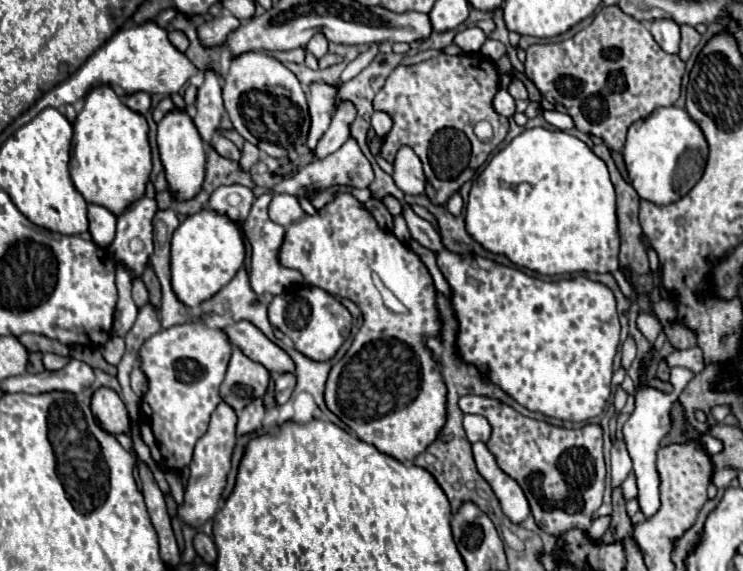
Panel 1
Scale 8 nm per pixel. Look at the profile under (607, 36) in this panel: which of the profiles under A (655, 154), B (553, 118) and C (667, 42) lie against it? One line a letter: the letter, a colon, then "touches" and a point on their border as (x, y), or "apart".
A: touches (642, 118)
B: touches (567, 114)
C: touches (658, 43)

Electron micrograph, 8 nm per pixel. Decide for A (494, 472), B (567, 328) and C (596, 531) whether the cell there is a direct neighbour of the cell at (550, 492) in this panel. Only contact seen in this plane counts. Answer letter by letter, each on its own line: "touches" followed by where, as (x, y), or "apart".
A: touches (509, 476)
B: touches (585, 422)
C: touches (590, 525)

